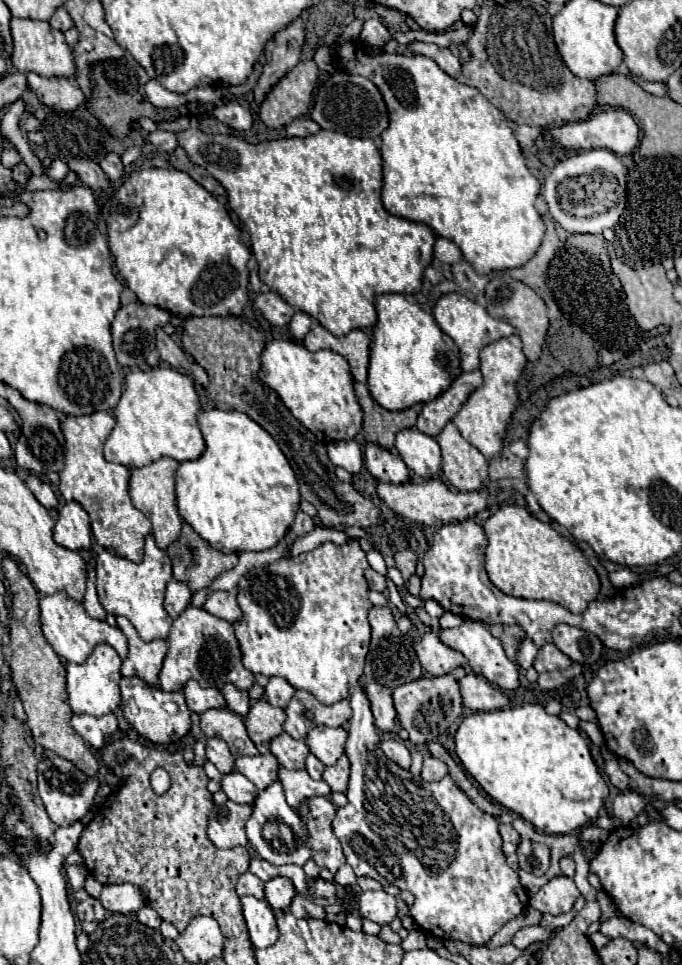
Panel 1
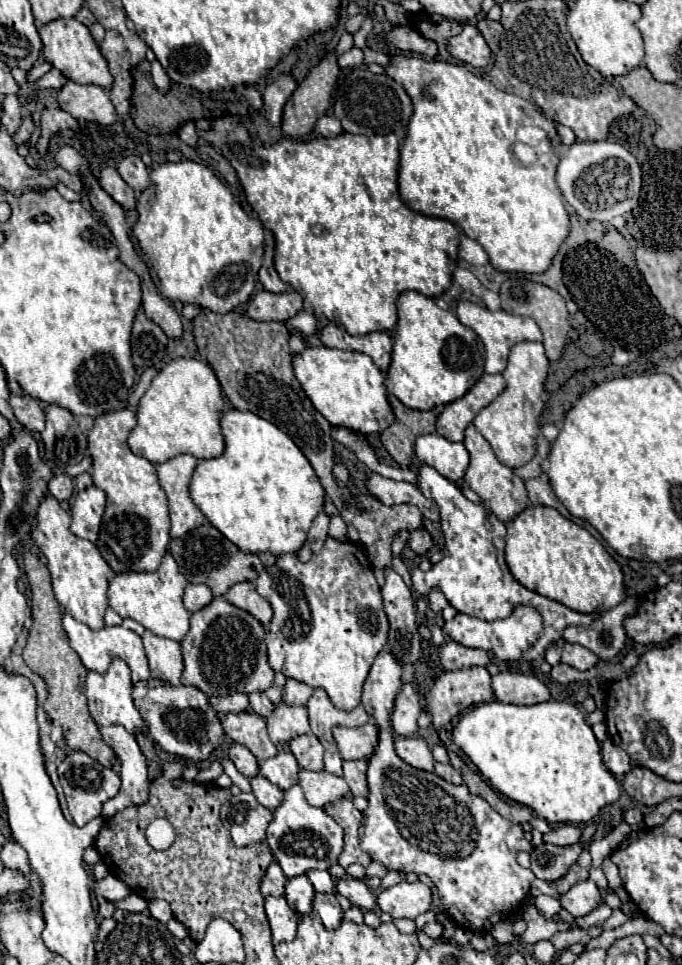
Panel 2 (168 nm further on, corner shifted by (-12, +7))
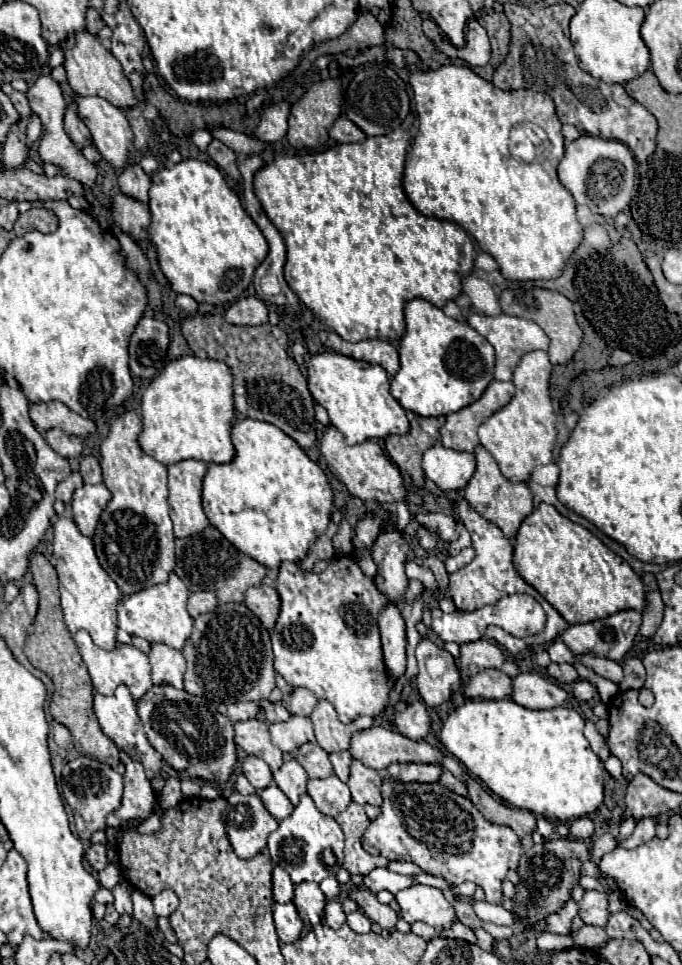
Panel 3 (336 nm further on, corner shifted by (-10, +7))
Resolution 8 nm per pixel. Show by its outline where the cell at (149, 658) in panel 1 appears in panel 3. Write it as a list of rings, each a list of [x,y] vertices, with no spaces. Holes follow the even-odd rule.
[[[150,644],[148,652],[152,664],[152,682],[170,684],[182,688],[182,674],[186,670],[186,660],[180,650],[174,650],[166,644]]]

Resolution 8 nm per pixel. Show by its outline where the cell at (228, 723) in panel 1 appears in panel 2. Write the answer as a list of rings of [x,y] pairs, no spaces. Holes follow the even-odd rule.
[[[252,710],[240,714],[226,714],[222,726],[234,742],[244,744],[260,762],[278,754],[278,748],[268,738],[266,720]]]

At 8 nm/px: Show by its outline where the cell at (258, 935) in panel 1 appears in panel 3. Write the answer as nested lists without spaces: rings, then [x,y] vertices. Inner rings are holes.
[[[274,904],[272,906],[272,914],[274,914],[274,924],[276,924],[276,932],[280,942],[294,942],[300,938],[304,922],[296,912],[296,906],[290,904]]]

